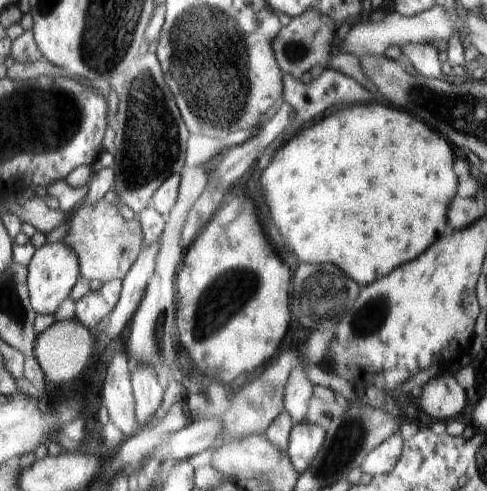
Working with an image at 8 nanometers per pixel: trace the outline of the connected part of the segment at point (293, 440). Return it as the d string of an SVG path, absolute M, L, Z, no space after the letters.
M303 421L294 429L289 437L288 457L297 472L303 472L310 468L310 462L314 460L317 453L325 443L326 434L320 426L308 424Z

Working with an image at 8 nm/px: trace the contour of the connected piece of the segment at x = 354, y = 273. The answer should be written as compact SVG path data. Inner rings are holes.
M356 104L346 106L334 114L328 114L322 118L322 122L310 124L302 132L296 132L283 142L281 147L274 153L272 163L256 177L262 184L261 189L270 207L270 212L280 234L284 237L287 250L290 250L290 258L298 256L302 262L330 262L338 266L359 287L374 283L380 280L400 264L406 264L414 258L418 258L422 252L426 252L440 236L444 236L446 230L446 212L448 212L448 200L456 194L456 174L454 174L454 154L450 144L438 136L434 130L430 130L422 120L416 120L404 110L396 110L384 104Z

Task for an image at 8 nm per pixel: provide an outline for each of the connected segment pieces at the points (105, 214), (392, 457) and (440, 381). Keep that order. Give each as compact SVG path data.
M103 198L94 206L82 206L78 212L74 212L70 230L64 239L80 258L84 280L94 285L114 280L124 281L146 248L145 229L140 220L137 217L126 220L117 204L108 203Z
M399 432L393 433L385 442L376 446L359 467L363 474L386 475L398 463L403 448L403 439Z
M446 372L442 374L430 379L423 386L418 406L428 416L448 422L460 418L467 405L467 395L452 376Z

